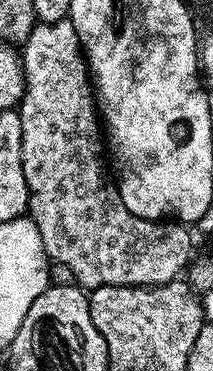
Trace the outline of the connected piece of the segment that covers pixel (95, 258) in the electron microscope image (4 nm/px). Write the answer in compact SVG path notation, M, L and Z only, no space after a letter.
M70 18L49 22L48 24L37 23L32 33L21 45L21 59L23 62L23 78L25 89L23 99L17 105L17 111L21 118L21 156L23 169L25 170L25 182L31 192L29 201L29 214L34 220L37 230L41 230L41 242L45 246L48 257L54 262L64 263L69 266L75 275L76 281L84 289L100 288L101 286L129 286L130 288L145 288L153 284L168 284L176 279L188 267L192 259L191 236L186 227L178 222L160 222L146 220L129 214L125 202L121 202L121 194L114 183L107 184L107 168L103 165L105 160L105 136L101 131L101 117L97 111L97 101L93 91L93 81L87 67L87 58L83 55L83 48L79 45L77 30Z

